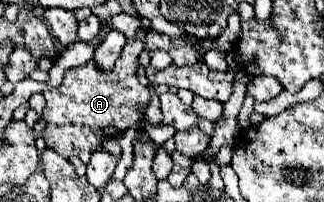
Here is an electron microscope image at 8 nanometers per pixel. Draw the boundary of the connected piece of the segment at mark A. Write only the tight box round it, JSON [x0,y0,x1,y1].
[43,41,151,163]

